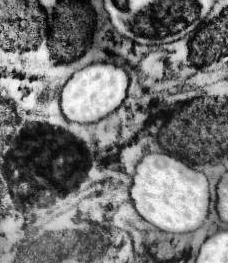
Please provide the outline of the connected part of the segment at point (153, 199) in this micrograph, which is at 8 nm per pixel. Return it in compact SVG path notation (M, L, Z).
M145 154L133 176L131 200L137 212L163 232L181 234L199 230L209 216L209 180L195 166L171 154Z

